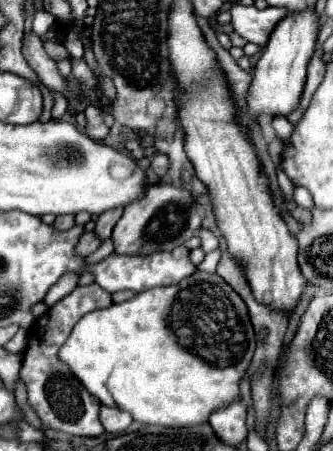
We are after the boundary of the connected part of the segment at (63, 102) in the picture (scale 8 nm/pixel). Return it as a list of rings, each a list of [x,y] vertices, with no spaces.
[[[49,90],[51,92],[51,98],[53,98],[53,110],[51,110],[51,116],[57,120],[63,116],[63,112],[67,110],[67,98],[65,96],[59,96],[59,92],[55,90]]]

